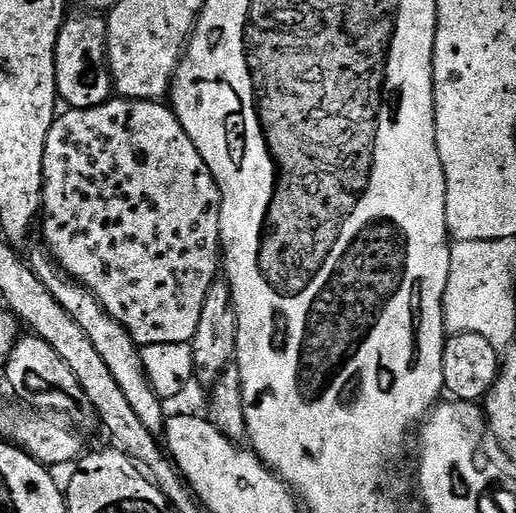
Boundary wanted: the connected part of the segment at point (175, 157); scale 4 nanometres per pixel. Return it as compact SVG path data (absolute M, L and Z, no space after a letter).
M112 98L101 106L92 108L72 108L56 115L45 142L45 159L42 162L43 192L41 221L43 220L43 240L52 260L72 276L79 284L84 284L96 298L99 305L109 312L114 320L125 328L135 343L149 346L166 344L190 344L197 334L197 322L205 307L205 293L221 272L221 249L219 246L219 187L205 166L205 158L193 146L189 134L166 103L158 100L124 100Z

